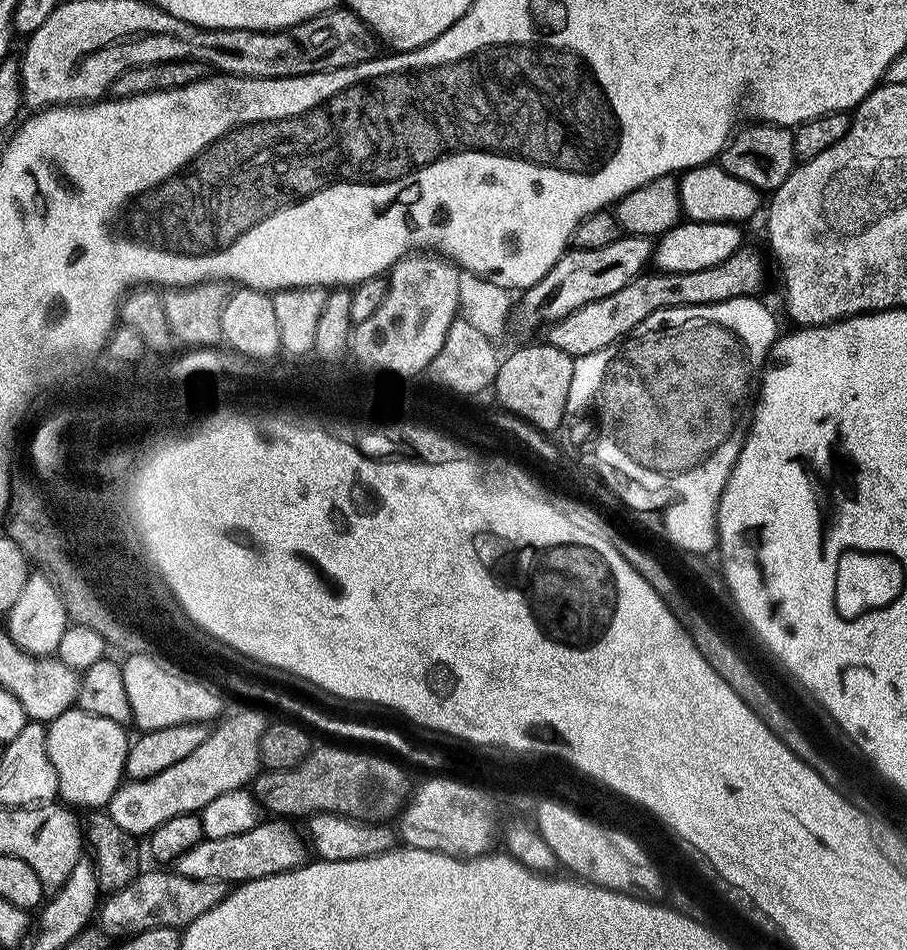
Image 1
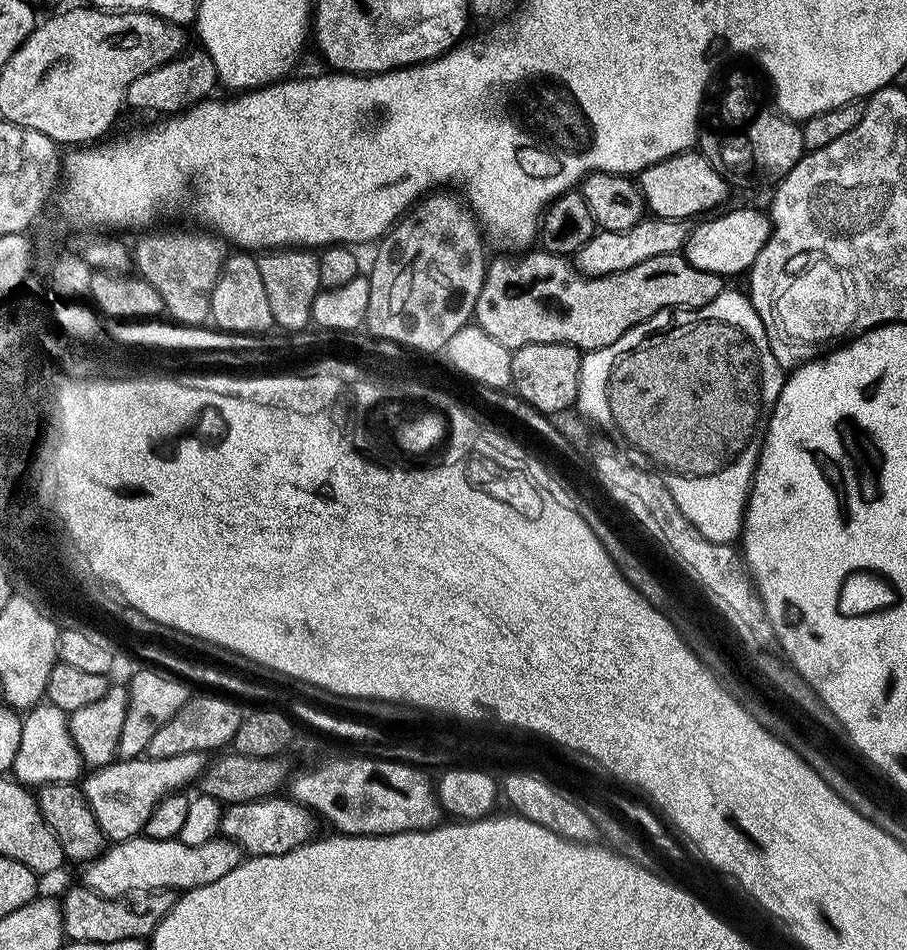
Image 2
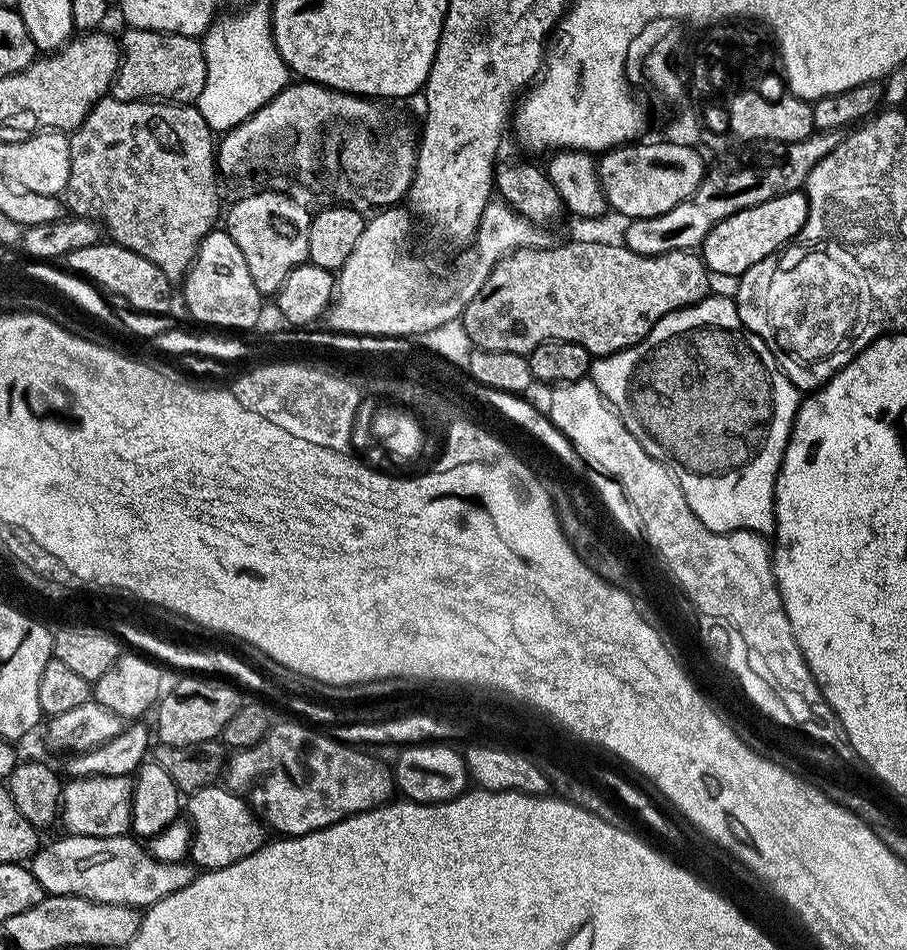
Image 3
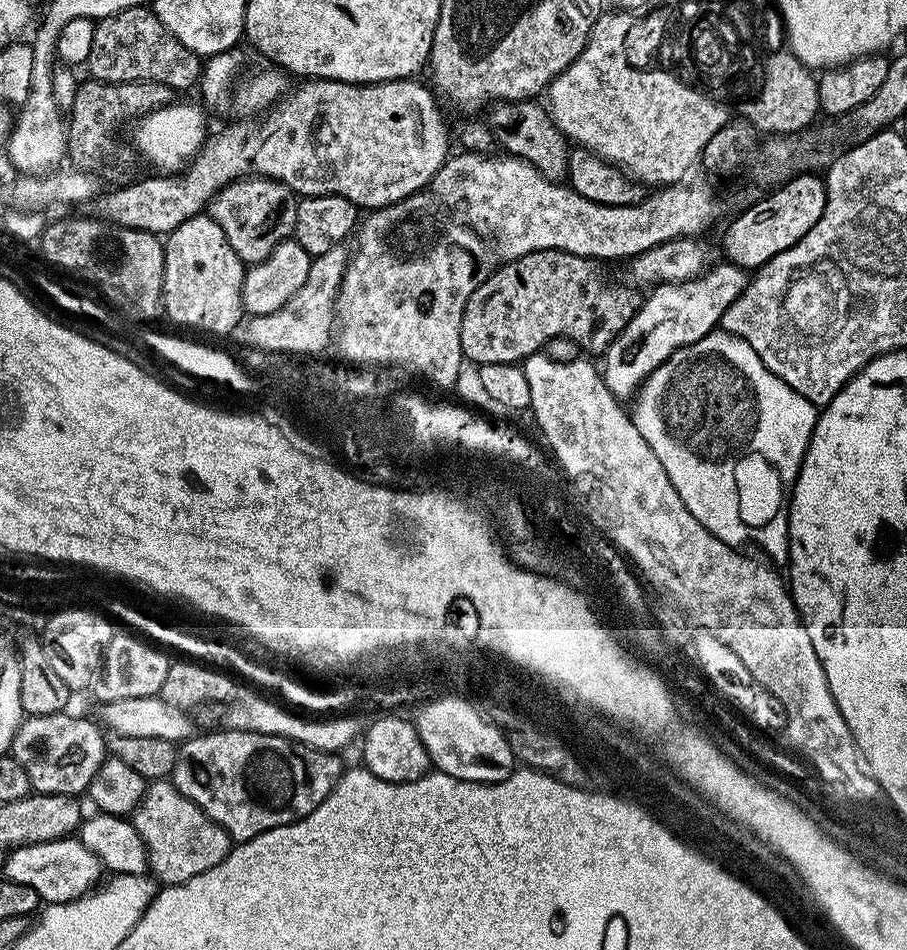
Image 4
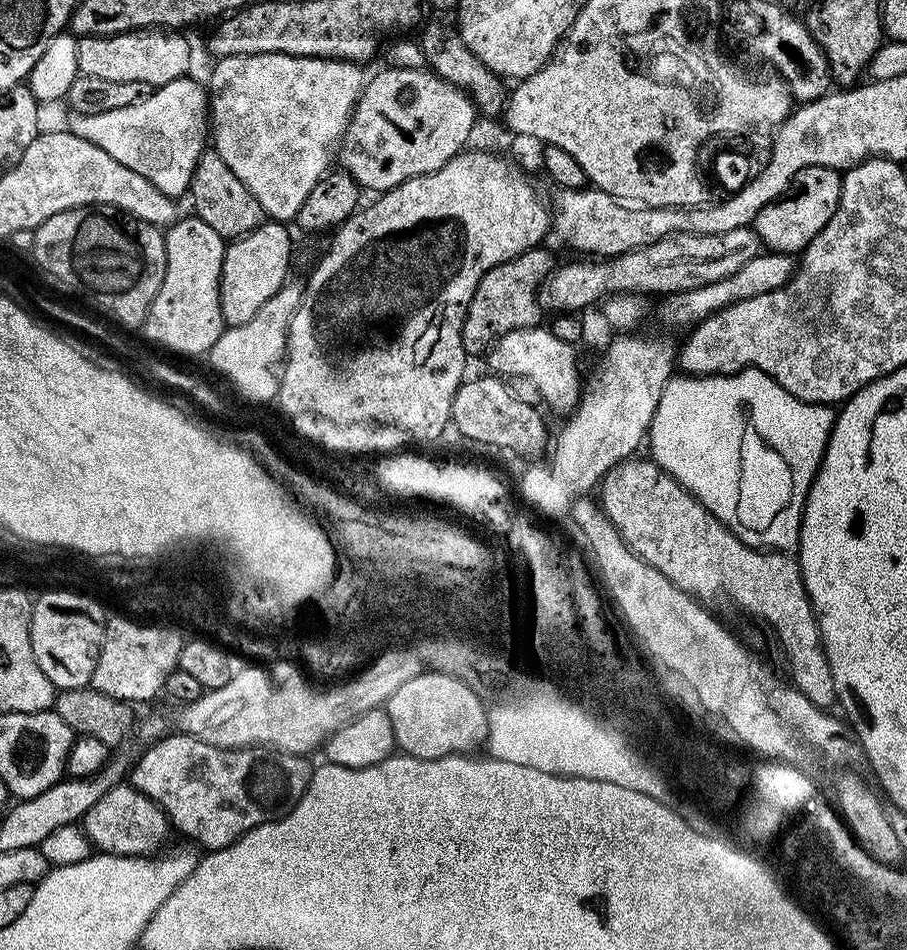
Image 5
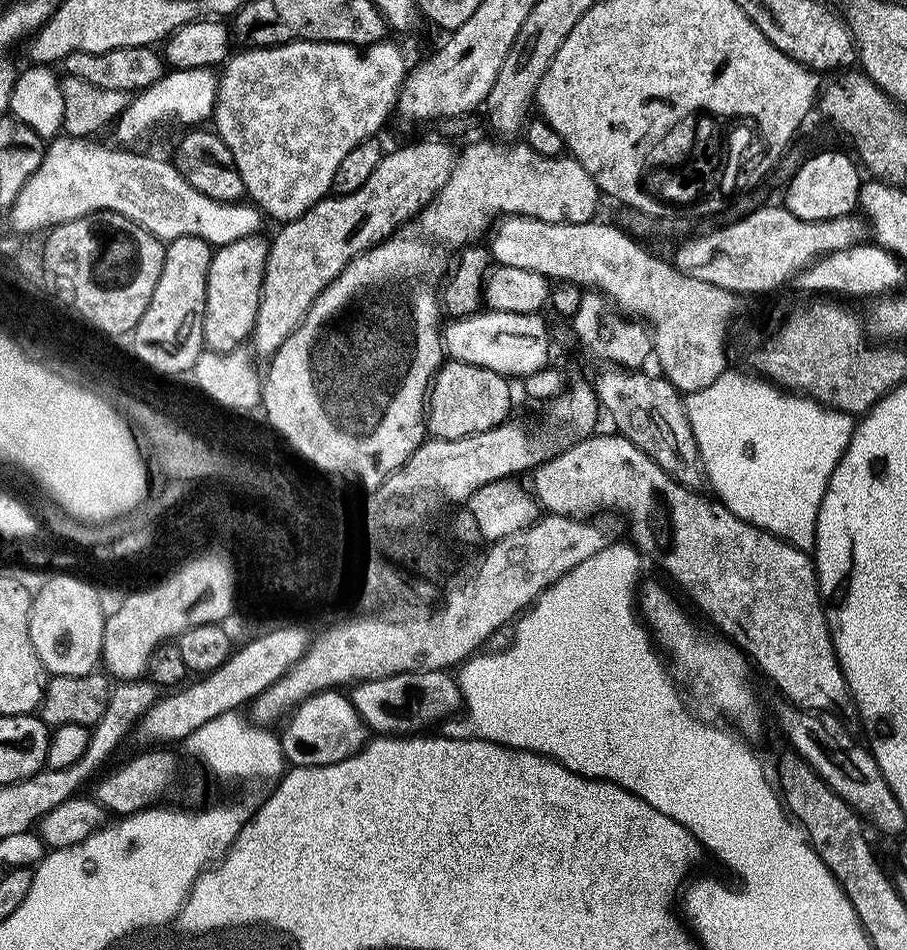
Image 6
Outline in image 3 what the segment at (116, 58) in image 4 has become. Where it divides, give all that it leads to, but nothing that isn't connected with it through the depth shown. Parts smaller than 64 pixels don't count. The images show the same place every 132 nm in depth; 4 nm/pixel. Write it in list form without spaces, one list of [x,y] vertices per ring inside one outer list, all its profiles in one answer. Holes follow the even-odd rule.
[[[125,27],[118,43],[122,49],[120,68],[110,94],[116,100],[166,100],[191,104],[202,94],[207,64],[201,41],[194,36]]]

